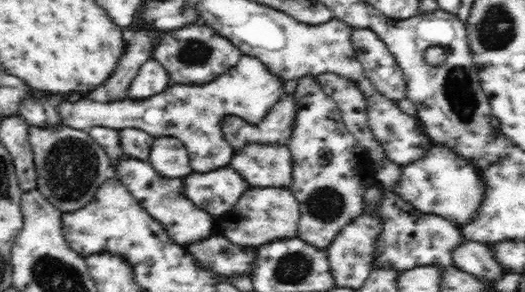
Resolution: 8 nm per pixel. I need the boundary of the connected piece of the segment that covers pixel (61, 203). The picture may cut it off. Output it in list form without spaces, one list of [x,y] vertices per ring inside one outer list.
[[[29,126],[28,138],[34,155],[37,189],[63,214],[90,203],[99,186],[113,178],[111,160],[87,131],[64,126]]]

